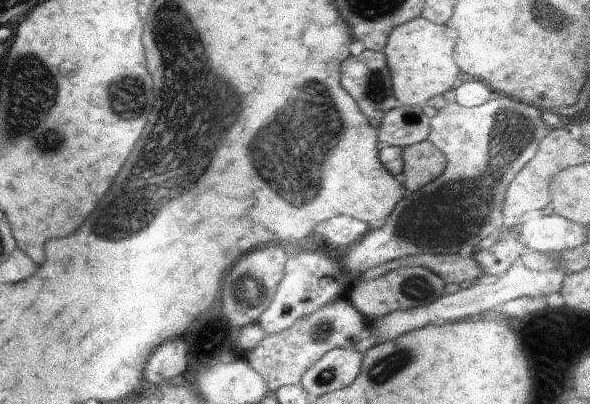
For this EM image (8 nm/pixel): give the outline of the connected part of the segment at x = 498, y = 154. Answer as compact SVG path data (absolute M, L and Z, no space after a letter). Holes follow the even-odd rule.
M499 95L479 107L465 109L457 103L447 105L437 115L430 118L429 141L446 157L444 170L421 189L421 209L419 209L419 191L409 193L405 201L401 199L393 213L387 219L387 225L379 229L377 239L375 231L363 241L357 242L343 256L341 269L342 283L359 282L365 271L389 263L393 259L413 256L420 252L441 251L457 253L473 251L481 239L491 233L501 231L501 171L505 165L503 195L517 175L517 171L535 155L539 141L547 135L549 127L543 127L541 113L535 105L527 105L519 99ZM497 203L497 211L489 211ZM489 215L489 221L487 221ZM475 221L475 223L471 223Z

